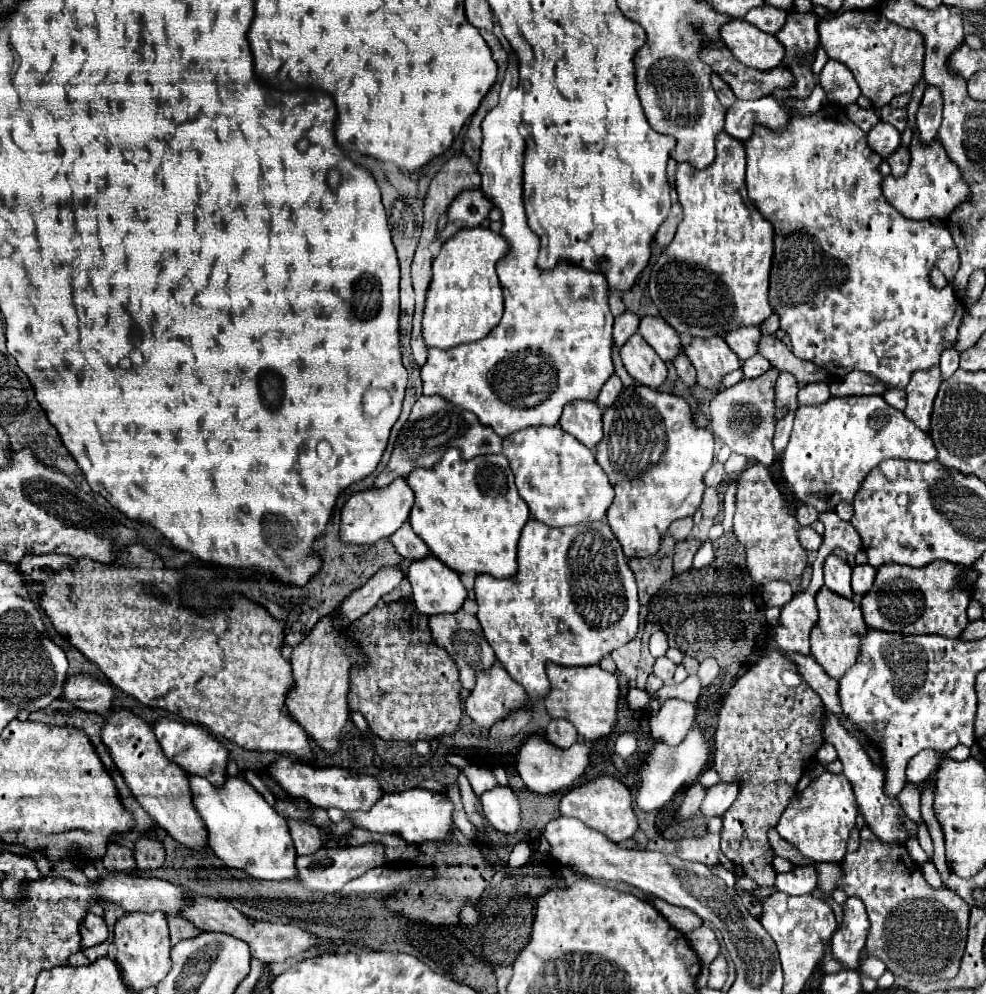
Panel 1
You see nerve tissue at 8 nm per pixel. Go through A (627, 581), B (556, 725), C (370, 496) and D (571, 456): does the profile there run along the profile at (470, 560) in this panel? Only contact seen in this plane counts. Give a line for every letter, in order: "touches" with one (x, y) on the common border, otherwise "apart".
A: touches (516, 559)
B: apart
C: touches (414, 497)
D: touches (516, 486)

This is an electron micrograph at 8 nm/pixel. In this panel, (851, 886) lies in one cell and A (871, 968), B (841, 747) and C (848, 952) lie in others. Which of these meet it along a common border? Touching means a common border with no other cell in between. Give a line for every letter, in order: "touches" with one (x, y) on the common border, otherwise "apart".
A: touches (880, 959)
B: touches (882, 840)
C: touches (866, 913)

